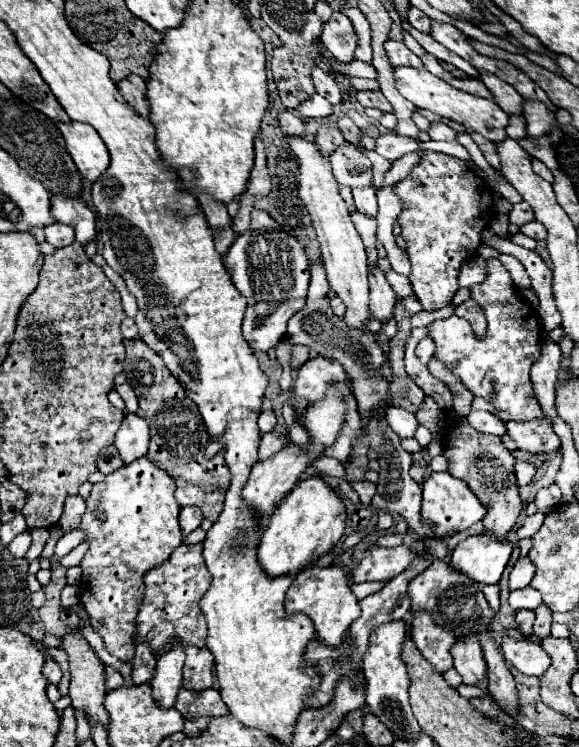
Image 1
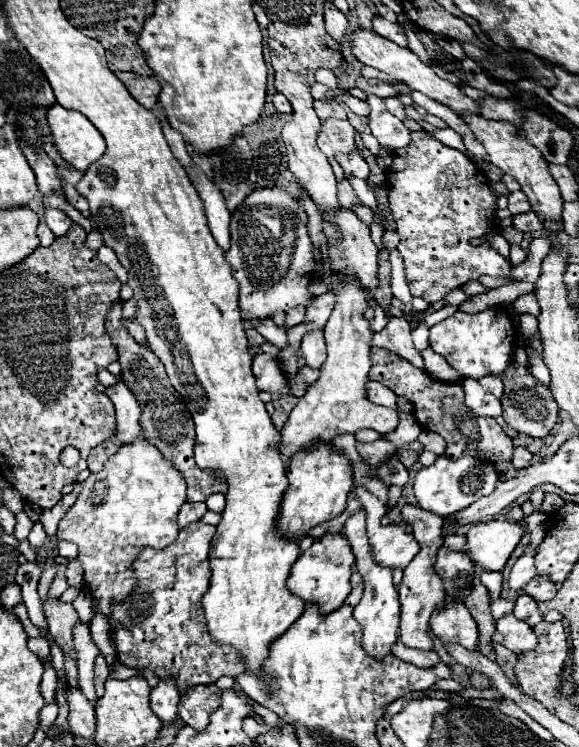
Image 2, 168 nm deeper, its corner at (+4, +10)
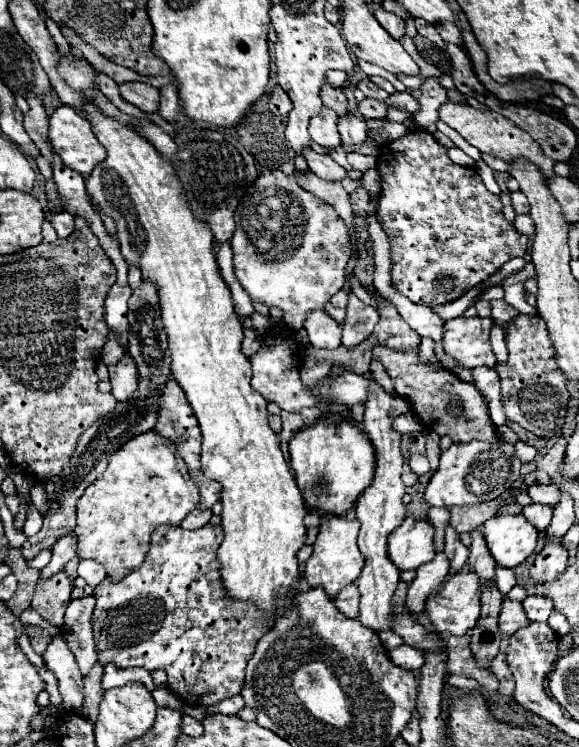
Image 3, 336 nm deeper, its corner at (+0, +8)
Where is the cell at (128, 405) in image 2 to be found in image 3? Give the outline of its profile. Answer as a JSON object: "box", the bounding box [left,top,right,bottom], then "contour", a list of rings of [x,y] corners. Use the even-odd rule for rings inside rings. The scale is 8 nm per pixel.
{"box":[108,356,138,402],"contour":[[[124,356],[118,364],[108,366],[110,382],[112,382],[112,396],[118,402],[130,402],[134,392],[138,390],[138,370],[134,362]]]}

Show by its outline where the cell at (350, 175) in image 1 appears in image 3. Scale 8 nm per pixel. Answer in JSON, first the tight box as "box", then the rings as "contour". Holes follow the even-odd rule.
{"box":[310,110,340,148],"contour":[[[322,110],[316,114],[310,122],[310,136],[316,144],[324,148],[338,148],[340,146],[340,134],[338,134],[338,116],[332,110]]]}

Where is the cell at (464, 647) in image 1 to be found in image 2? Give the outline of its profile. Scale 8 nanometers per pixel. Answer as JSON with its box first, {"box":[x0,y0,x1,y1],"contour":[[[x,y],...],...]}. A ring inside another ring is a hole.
{"box":[430,600,478,650],"contour":[[[450,600],[430,616],[430,628],[442,642],[456,642],[468,650],[478,646],[478,628],[460,600]]]}

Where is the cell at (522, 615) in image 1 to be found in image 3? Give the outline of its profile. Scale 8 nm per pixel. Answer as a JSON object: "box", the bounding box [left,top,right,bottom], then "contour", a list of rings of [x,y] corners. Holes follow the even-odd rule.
{"box":[522,596,552,622],"contour":[[[528,596],[522,606],[530,622],[548,622],[548,616],[552,612],[552,600],[546,596]]]}

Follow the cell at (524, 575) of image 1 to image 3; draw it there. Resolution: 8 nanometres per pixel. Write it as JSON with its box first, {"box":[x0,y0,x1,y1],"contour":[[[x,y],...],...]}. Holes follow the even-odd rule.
{"box":[522,504,552,532],"contour":[[[530,504],[522,510],[522,516],[536,526],[540,532],[544,532],[550,526],[552,520],[552,508],[550,506],[542,506],[542,504]]]}

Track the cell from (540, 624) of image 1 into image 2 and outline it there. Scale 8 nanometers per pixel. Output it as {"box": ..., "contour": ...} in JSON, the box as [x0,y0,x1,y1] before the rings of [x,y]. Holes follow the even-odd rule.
{"box":[522,576,558,602],"contour":[[[534,576],[522,590],[526,594],[530,594],[536,602],[546,602],[556,594],[558,586],[552,584],[552,580],[548,580],[548,576]]]}

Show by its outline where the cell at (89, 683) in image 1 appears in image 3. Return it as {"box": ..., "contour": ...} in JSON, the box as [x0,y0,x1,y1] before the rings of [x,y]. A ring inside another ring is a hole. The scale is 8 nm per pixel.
{"box":[32,572,74,626],"contour":[[[58,572],[48,580],[40,580],[34,590],[32,608],[54,626],[64,626],[64,612],[70,602],[70,592],[74,584],[66,576],[66,572]]]}

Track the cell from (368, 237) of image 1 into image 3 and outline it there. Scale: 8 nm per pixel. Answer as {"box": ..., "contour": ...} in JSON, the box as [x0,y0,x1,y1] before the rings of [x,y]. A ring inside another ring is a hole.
{"box":[304,150,346,182],"contour":[[[306,150],[304,156],[306,156],[306,162],[308,162],[310,170],[316,176],[320,176],[324,180],[330,180],[330,182],[340,182],[340,180],[346,178],[346,170],[340,164],[336,164],[330,156],[316,154],[314,150]]]}

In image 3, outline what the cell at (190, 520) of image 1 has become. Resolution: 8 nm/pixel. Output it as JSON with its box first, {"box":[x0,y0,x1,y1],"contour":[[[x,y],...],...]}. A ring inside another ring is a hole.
{"box":[182,508,212,530],"contour":[[[194,508],[194,510],[182,520],[182,528],[186,528],[186,530],[202,528],[204,524],[208,524],[210,518],[212,518],[212,512],[210,512],[210,510],[198,510],[198,508]]]}

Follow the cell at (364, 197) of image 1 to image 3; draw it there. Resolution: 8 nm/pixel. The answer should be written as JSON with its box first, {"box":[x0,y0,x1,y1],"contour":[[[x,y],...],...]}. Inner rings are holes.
{"box":[340,114,366,146],"contour":[[[348,114],[346,118],[340,118],[340,136],[342,146],[362,146],[366,142],[366,120],[354,114]]]}

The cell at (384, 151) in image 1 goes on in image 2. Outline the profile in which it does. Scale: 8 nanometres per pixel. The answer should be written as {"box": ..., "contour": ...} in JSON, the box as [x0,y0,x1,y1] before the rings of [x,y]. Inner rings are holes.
{"box":[366,94,410,152],"contour":[[[368,94],[366,102],[372,110],[368,116],[368,124],[372,128],[372,136],[378,140],[378,144],[388,152],[404,148],[404,144],[408,144],[408,140],[410,140],[410,130],[396,116],[392,116],[386,110],[382,98]]]}

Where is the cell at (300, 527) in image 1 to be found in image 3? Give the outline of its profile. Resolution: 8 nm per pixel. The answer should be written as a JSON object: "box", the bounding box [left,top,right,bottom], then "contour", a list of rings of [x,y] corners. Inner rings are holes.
{"box":[290,414,372,516],"contour":[[[338,414],[298,432],[290,442],[290,460],[306,506],[320,516],[344,516],[372,482],[372,446],[368,446],[362,428]],[[334,422],[340,422],[340,426],[334,426]]]}

